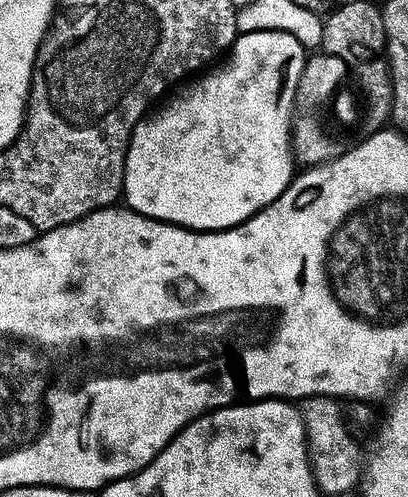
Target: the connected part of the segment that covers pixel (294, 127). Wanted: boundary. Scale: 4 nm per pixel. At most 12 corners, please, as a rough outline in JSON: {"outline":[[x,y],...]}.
{"outline":[[326,53],[307,59],[296,90],[291,148],[304,170],[348,150],[318,116],[345,78]]}

